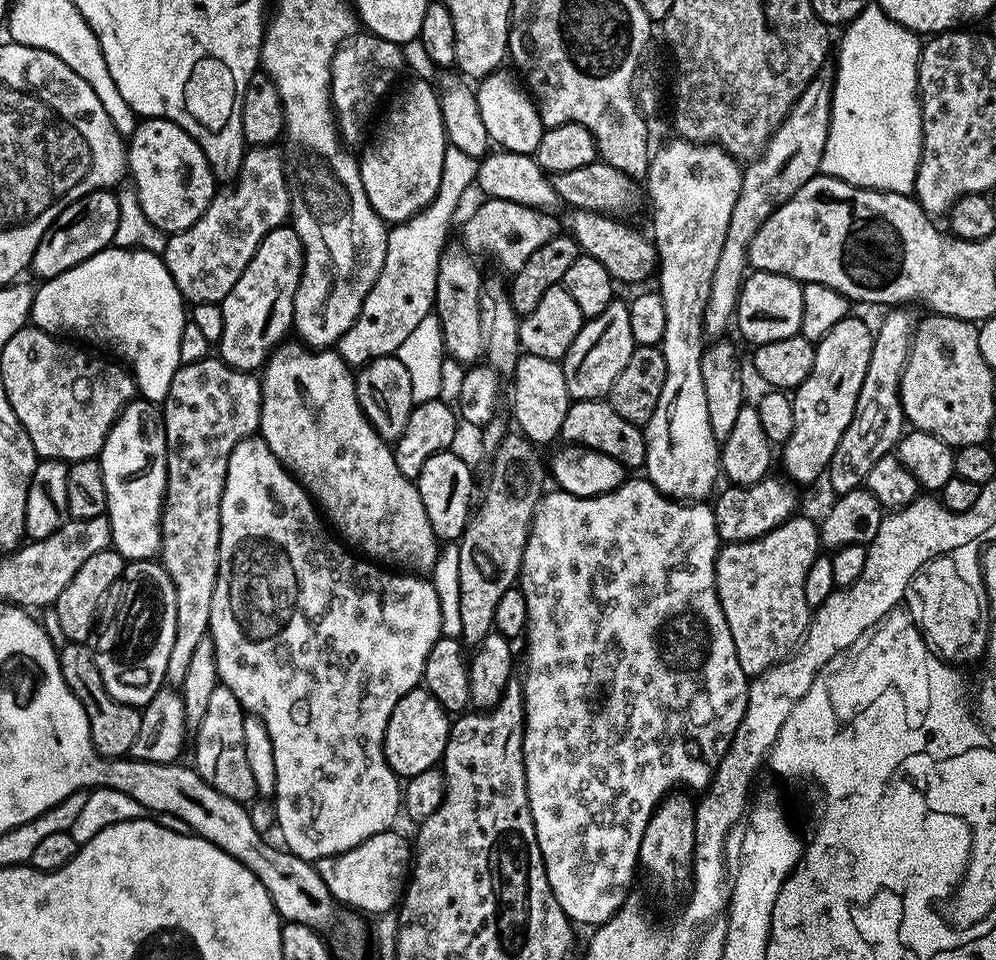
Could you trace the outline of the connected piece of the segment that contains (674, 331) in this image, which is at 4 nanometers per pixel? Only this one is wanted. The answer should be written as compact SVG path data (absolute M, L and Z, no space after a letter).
M668 324L668 344L659 344L658 347L666 358L666 382L662 382L658 406L654 406L654 414L643 429L645 446L643 471L647 480L663 496L675 498L680 502L700 502L715 486L716 472L718 476L721 466L718 441L712 435L708 421L706 390L702 390L702 370L696 372L696 344L692 344L692 332L688 332L688 324L684 324L684 328L680 328L680 324Z

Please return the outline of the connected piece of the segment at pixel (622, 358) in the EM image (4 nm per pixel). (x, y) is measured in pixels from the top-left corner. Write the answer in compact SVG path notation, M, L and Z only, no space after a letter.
M613 302L602 310L602 314L585 319L578 330L578 338L565 354L562 367L566 390L572 400L599 400L607 397L614 378L622 374L622 366L630 362L630 354L638 345L630 334L630 314L627 303Z

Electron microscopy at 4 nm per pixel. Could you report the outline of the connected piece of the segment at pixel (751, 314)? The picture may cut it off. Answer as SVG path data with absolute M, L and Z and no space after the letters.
M753 271L751 275L740 285L734 313L734 328L736 326L752 346L778 342L782 338L797 335L802 322L801 285L777 272Z

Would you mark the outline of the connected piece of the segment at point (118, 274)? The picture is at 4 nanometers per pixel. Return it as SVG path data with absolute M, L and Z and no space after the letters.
M109 246L95 252L93 256L70 270L47 277L41 284L44 285L35 289L32 298L30 320L35 327L41 328L43 332L63 334L65 337L77 336L78 339L85 340L80 341L85 345L93 344L96 348L105 348L106 351L113 352L108 354L119 358L127 365L143 399L153 402L167 400L170 382L174 382L174 374L182 366L178 342L182 342L186 301L157 253L144 252L140 248Z

